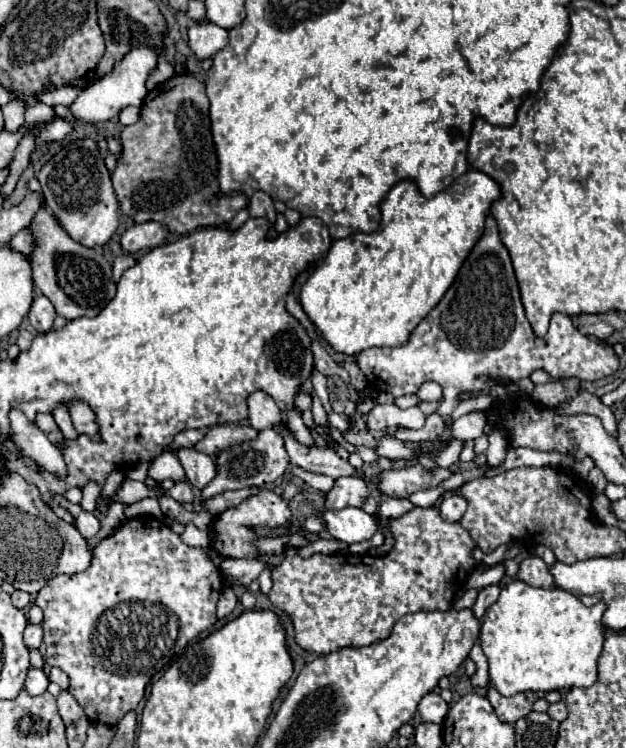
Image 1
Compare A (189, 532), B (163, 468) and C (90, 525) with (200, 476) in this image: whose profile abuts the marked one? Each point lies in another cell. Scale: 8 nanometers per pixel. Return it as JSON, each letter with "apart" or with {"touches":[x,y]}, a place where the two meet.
{"A":"apart","B":{"touches":[182,467]},"C":"apart"}

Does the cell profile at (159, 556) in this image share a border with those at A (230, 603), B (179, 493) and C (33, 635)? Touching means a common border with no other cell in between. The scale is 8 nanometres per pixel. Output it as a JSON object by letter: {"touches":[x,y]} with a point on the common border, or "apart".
{"A":{"touches":[217,602]},"B":"apart","C":{"touches":[42,635]}}

